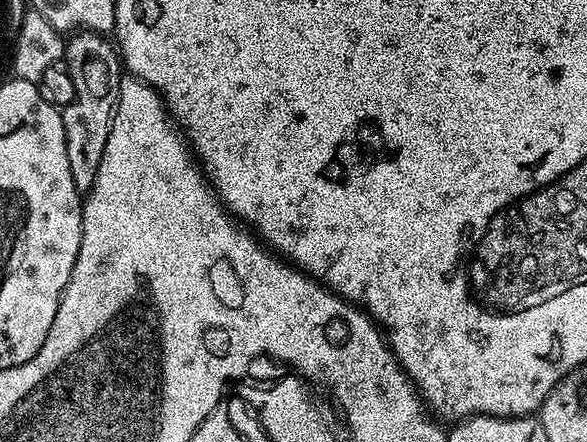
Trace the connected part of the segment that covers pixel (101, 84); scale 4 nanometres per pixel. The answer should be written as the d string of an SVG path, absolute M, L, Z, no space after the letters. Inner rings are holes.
M73 35L68 41L67 64L71 83L75 83L75 99L73 104L61 110L61 118L67 139L67 159L71 162L71 179L78 193L85 195L93 188L99 162L103 159L103 147L107 147L113 112L117 110L123 66L118 50L108 36Z

